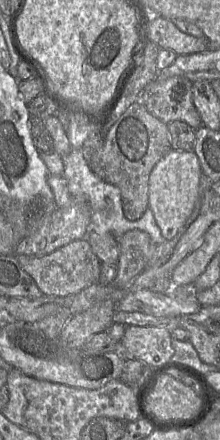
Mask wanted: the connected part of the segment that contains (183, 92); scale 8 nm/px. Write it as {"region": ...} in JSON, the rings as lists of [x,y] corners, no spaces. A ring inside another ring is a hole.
{"region":[[[185,77],[154,79],[143,90],[140,102],[166,124],[183,121],[195,130],[203,125],[193,102],[193,83]]]}

